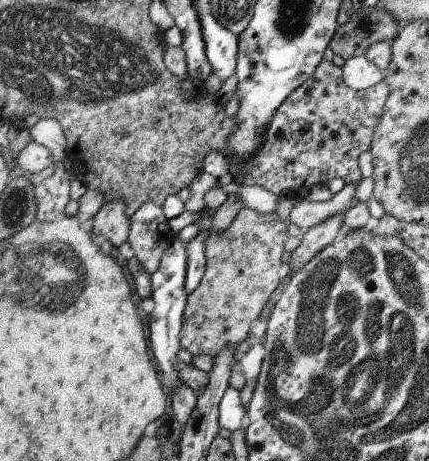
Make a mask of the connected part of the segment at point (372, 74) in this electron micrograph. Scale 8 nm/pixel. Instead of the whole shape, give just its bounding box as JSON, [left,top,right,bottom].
[341,54,386,91]

